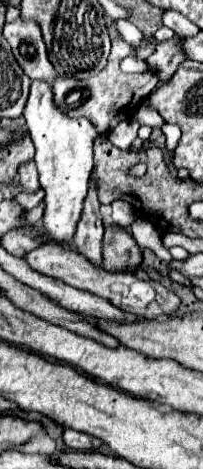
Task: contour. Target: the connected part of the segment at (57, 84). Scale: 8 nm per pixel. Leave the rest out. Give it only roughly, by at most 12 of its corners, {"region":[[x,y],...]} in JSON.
{"region":[[107,19],[107,67],[89,79],[57,77],[57,107],[89,117],[101,135],[133,117],[159,77],[123,73],[143,45],[131,21]]}

